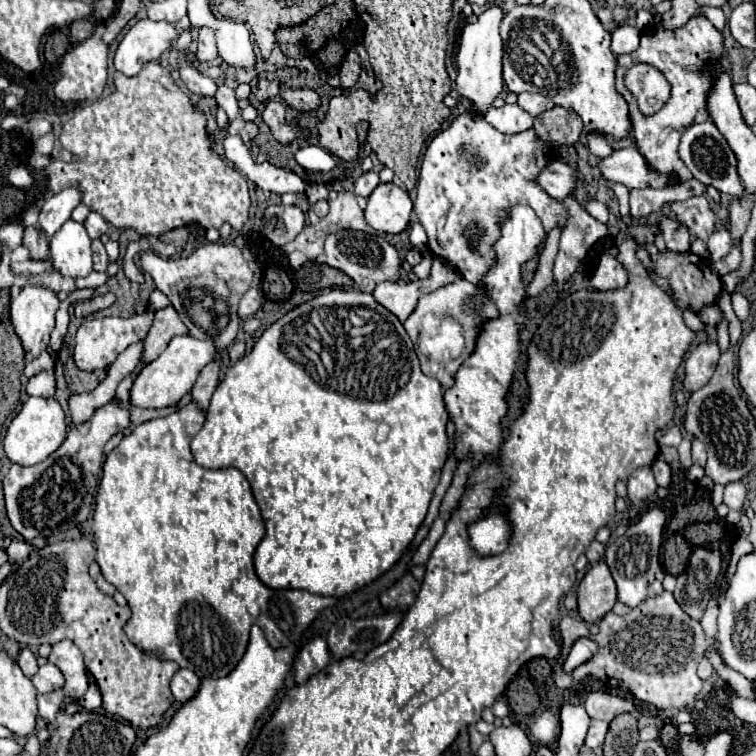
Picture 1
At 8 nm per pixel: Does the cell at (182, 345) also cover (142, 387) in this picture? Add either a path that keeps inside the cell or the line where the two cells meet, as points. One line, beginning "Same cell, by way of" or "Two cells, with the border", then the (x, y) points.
Same cell, by way of (179, 356), (141, 384)

